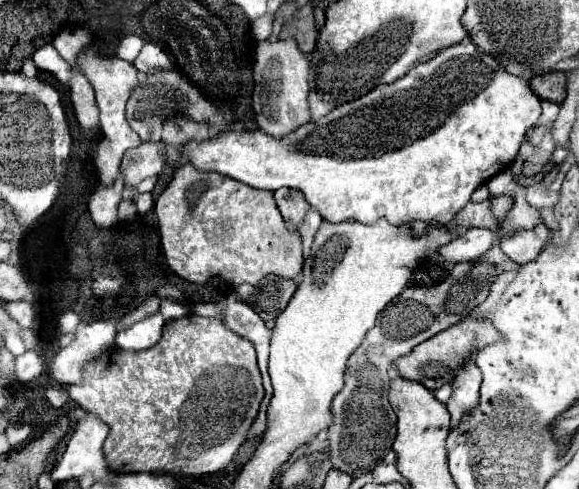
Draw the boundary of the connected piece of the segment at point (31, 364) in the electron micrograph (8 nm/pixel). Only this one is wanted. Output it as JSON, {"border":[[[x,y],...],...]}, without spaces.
{"border":[[[28,350],[26,354],[16,358],[16,376],[20,382],[30,382],[38,378],[44,372],[46,364],[42,360],[42,354],[36,350]]]}

